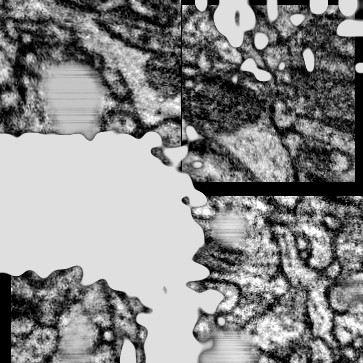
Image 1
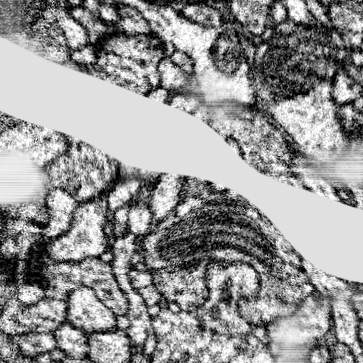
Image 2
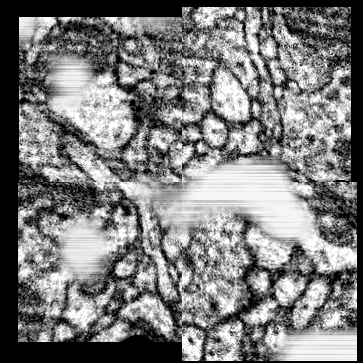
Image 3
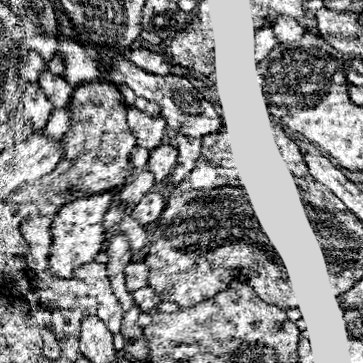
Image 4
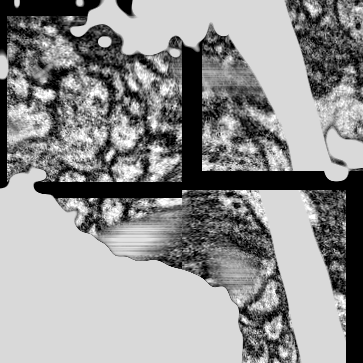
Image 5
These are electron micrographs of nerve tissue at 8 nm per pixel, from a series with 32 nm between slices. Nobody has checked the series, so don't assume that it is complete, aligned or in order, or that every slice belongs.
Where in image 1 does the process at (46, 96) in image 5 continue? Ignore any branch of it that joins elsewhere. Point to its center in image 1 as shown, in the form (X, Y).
(8, 101)

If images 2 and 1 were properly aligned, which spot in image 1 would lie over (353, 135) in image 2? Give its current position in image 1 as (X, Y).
(301, 161)

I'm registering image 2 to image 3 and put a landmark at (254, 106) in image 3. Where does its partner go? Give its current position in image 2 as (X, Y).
(122, 322)

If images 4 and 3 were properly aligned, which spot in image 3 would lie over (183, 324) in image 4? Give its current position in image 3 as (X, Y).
(302, 107)

